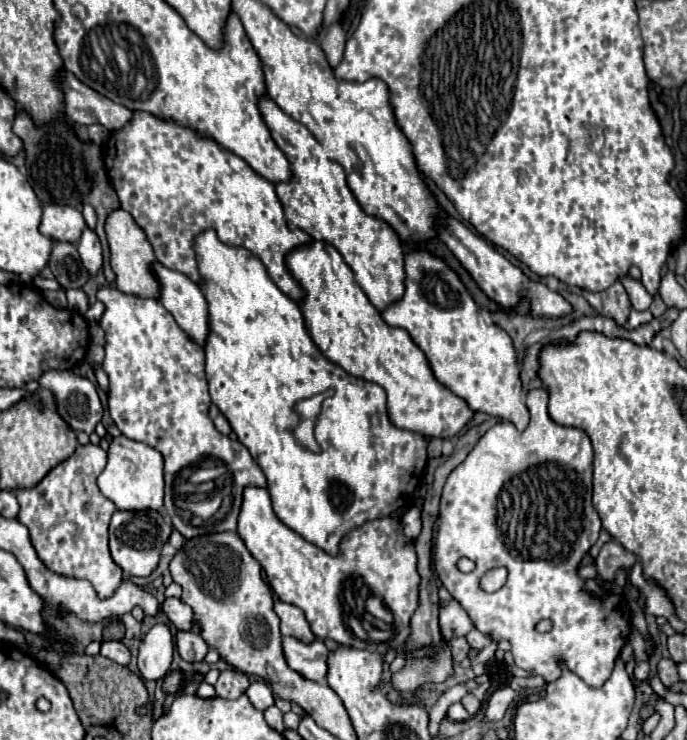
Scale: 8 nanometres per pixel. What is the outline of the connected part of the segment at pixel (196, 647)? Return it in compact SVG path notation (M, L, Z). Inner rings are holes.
M177 630L175 642L177 642L177 650L179 650L181 658L187 662L201 662L209 650L205 646L203 638L199 634L195 634L193 630Z

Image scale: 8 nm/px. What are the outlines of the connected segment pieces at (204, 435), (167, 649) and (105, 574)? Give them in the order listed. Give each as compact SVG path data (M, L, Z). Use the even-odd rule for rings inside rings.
M99 288L97 298L105 304L101 328L105 330L105 358L103 370L109 376L109 414L117 428L127 436L147 442L159 450L165 458L165 512L169 512L173 528L181 532L185 540L213 532L237 532L237 516L241 512L243 490L249 486L267 488L265 476L249 450L229 436L215 430L207 416L211 398L205 380L205 352L191 342L177 326L173 316L163 308L159 300L143 300L137 296L121 294L117 288ZM211 504L213 514L205 520L197 514L197 508Z
M155 624L141 640L137 666L143 680L163 680L171 670L173 634L165 624Z
M79 444L73 456L49 470L37 486L13 490L21 506L17 520L27 526L39 560L59 576L91 582L99 598L111 598L123 582L123 570L111 558L107 544L107 528L115 504L95 484L105 464L107 452L101 446Z

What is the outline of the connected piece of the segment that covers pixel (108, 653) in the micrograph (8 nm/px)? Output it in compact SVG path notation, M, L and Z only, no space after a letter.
M103 640L101 642L101 656L125 666L129 662L129 650L117 640Z

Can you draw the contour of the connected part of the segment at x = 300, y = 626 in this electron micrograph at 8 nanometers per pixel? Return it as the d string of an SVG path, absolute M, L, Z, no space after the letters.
M275 600L275 612L277 612L279 620L281 620L281 634L283 636L295 636L295 638L299 638L303 642L311 642L315 638L313 632L309 630L305 614L297 606Z

